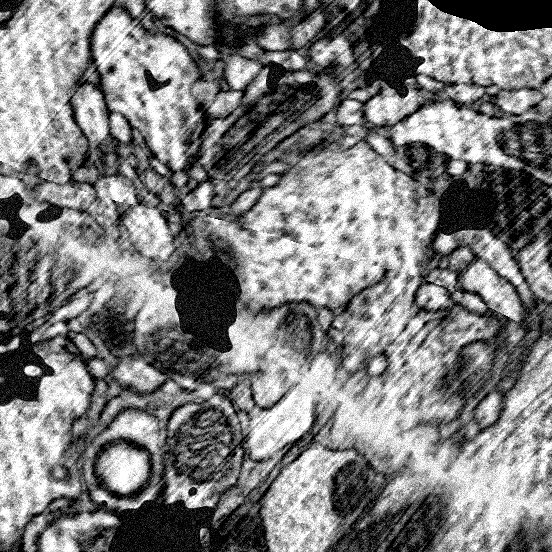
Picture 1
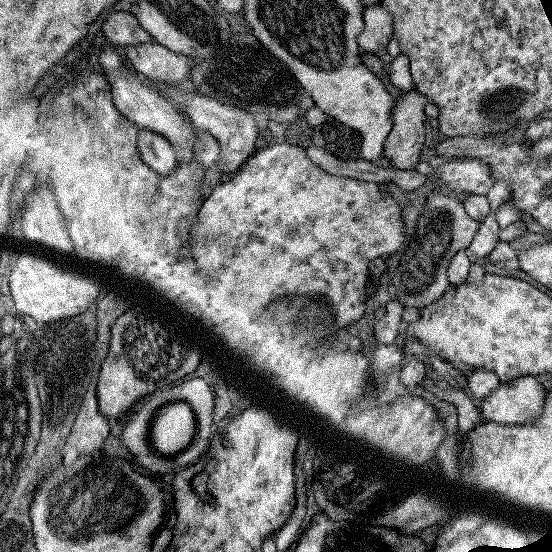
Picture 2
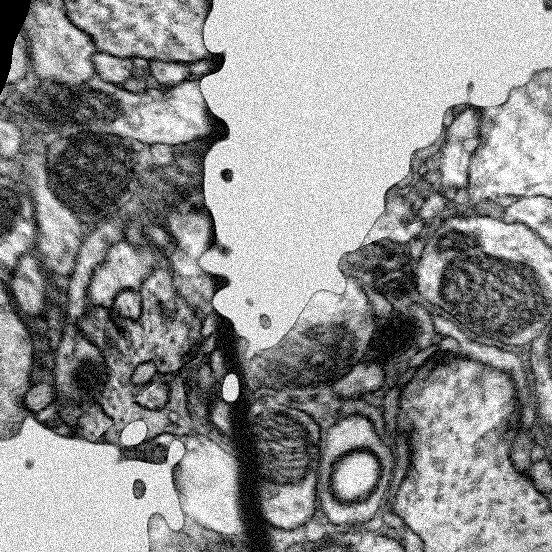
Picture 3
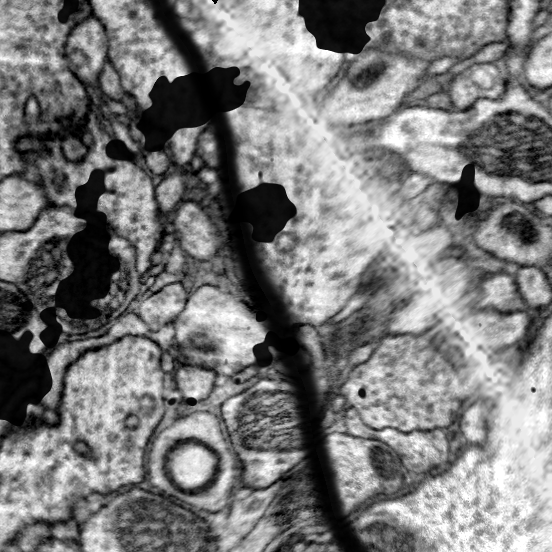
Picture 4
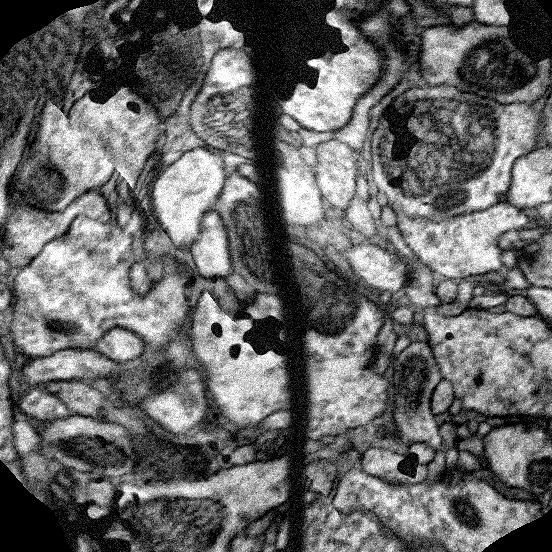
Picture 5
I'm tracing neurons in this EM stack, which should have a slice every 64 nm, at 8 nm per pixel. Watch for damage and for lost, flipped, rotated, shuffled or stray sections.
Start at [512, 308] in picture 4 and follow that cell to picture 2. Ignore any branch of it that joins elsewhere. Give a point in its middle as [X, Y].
[153, 60]

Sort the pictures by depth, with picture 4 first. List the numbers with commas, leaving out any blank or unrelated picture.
4, 5, 2, 1, 3

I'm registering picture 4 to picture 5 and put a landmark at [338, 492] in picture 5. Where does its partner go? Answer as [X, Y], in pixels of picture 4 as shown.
[330, 74]

